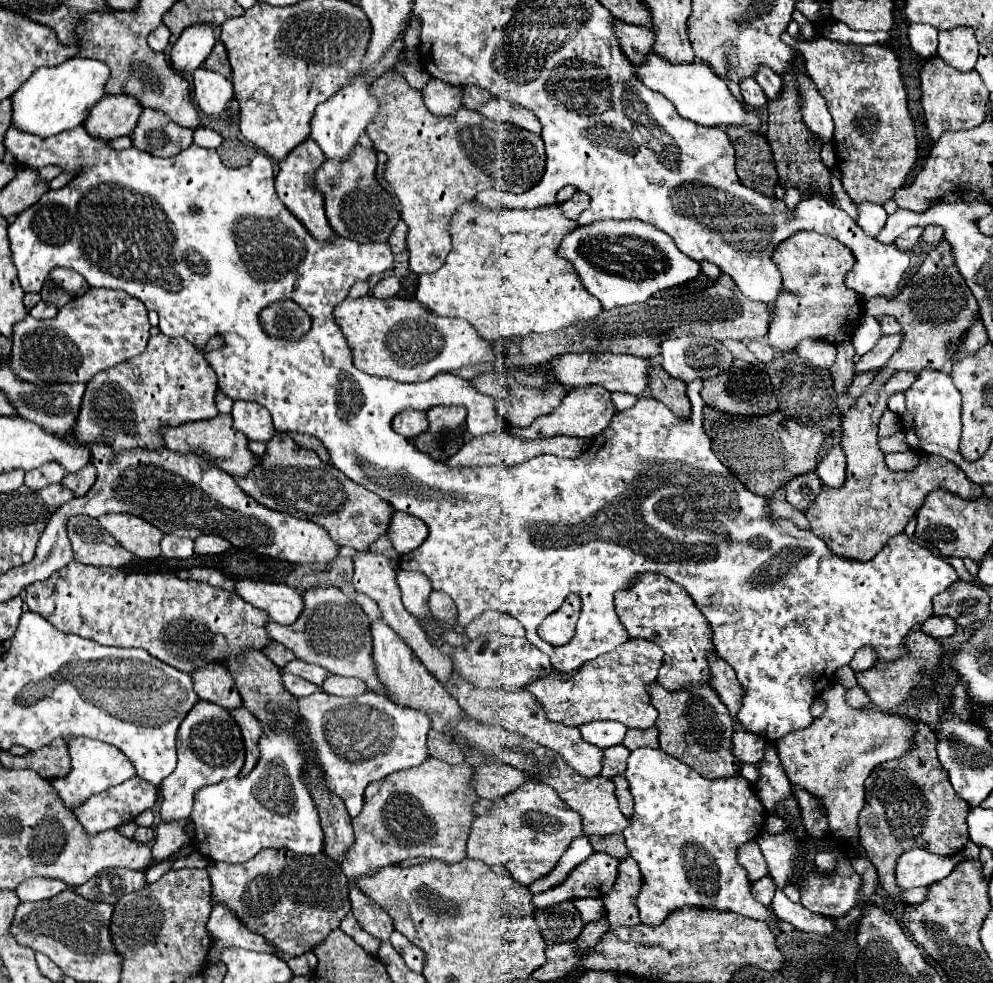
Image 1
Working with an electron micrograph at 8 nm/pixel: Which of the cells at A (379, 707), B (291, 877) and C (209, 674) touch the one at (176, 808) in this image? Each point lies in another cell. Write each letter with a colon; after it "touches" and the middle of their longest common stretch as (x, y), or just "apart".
A: touches (207, 785)
B: apart
C: touches (214, 703)

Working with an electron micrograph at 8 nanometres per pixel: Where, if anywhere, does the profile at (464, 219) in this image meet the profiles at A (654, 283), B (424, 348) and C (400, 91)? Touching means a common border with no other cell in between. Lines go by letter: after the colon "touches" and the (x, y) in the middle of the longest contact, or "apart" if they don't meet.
A: touches (576, 270)
B: touches (454, 317)
C: touches (450, 237)

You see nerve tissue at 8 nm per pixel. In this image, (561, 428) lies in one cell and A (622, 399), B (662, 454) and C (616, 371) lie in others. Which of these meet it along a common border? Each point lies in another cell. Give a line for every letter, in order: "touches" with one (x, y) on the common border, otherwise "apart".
A: touches (613, 403)
B: touches (606, 428)
C: touches (591, 384)

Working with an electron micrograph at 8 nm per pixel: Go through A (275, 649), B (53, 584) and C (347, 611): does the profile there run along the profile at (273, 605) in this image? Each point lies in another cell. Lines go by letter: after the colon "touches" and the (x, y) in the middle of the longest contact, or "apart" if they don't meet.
A: apart
B: touches (252, 604)
C: touches (295, 619)

